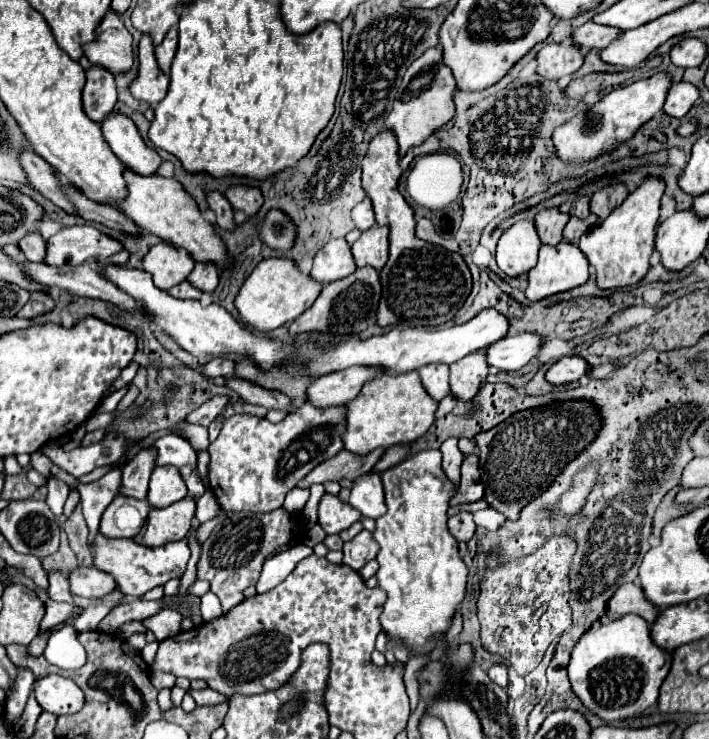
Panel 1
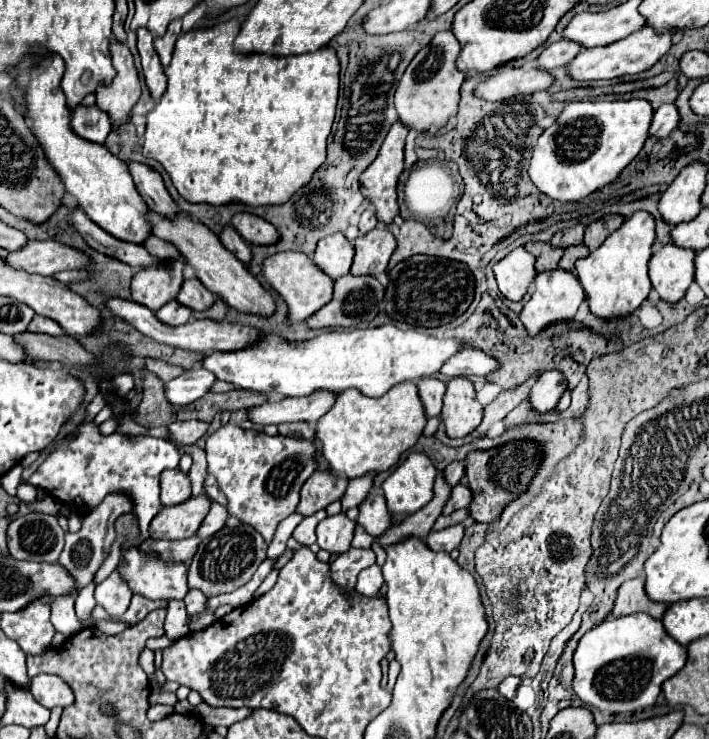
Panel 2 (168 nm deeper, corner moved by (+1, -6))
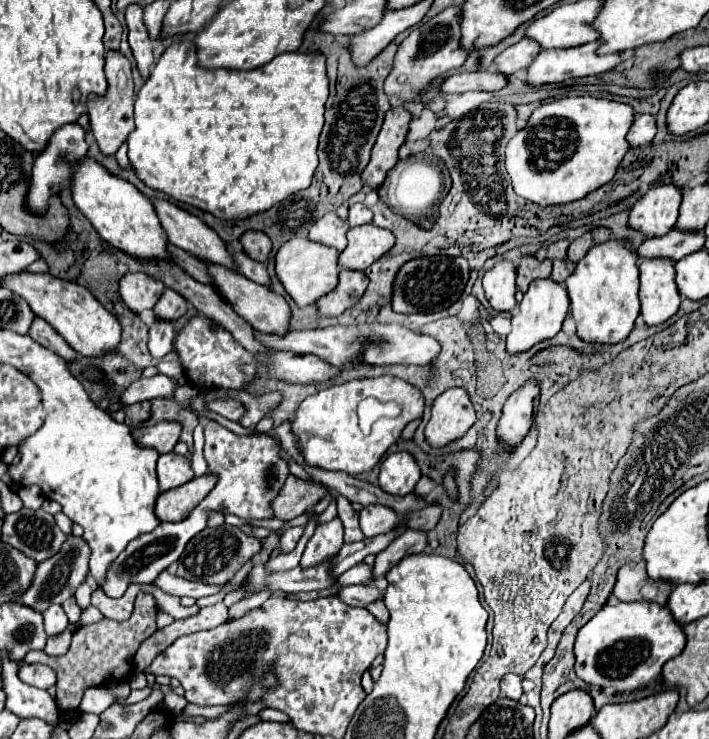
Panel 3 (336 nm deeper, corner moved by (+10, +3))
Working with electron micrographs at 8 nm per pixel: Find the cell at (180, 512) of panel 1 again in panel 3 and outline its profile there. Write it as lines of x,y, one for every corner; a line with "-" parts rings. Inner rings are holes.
206,474
200,478
192,478
182,488
174,488
168,492
162,492
156,500
156,518
160,522
180,522
188,516
192,508
196,508
208,492
214,488
216,476

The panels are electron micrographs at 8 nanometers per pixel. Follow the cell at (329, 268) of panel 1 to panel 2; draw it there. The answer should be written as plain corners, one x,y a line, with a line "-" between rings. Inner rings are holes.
343,233
323,237
317,243
313,261
319,269
331,275
331,279
339,279
349,273
349,267
353,263
353,245
345,239

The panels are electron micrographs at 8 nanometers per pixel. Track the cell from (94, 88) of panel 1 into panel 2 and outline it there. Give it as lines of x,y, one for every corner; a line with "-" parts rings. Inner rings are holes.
79,105
71,119
71,131
75,131
75,135
79,135
85,141
101,145
105,143
111,131
111,123
109,123
109,117
97,107

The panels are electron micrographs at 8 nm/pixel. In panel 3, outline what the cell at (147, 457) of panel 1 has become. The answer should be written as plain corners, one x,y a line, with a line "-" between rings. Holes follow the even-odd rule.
68,534
68,538
64,540
62,548
58,550
58,554
54,554
52,558
48,558
48,560
38,564
32,588
26,590
26,594
20,594
18,602
26,604
26,606
32,606
38,612
44,612
50,604
62,604
66,598
70,598
76,592
80,582
86,578
90,554
92,554
92,550
90,550
88,542
82,536

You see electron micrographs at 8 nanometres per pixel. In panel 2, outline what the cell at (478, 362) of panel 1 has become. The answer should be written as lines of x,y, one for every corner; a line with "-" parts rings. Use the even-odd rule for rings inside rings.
455,377
449,381
439,417
449,437
465,437
479,427
483,407
477,401
473,385
465,377

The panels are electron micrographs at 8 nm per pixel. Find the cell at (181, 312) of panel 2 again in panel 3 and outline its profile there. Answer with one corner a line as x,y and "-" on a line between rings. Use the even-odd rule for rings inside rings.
154,318
150,326
150,342
148,342
150,354
154,358
166,356
172,350
172,340
174,340
174,322

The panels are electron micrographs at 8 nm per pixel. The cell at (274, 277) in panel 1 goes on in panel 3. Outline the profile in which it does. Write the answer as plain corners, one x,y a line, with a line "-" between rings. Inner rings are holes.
292,238
284,242
278,248
274,262
278,280
300,308
314,304
318,296
328,294
338,284
338,252
334,248
310,242
306,238

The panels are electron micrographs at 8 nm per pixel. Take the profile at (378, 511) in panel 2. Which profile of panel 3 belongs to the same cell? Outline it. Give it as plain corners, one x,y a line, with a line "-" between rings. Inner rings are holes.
364,506
360,510
360,528
364,536
374,536
374,534
384,534
386,530
394,530
394,526
400,524
398,514
386,506

